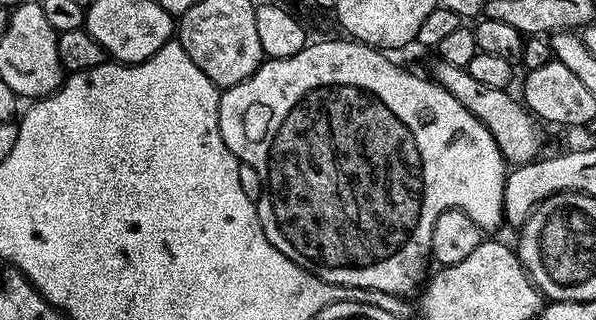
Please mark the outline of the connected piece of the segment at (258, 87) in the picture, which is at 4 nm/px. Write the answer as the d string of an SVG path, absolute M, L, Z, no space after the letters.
M353 38L341 39L307 43L305 48L283 60L263 59L250 77L219 95L220 134L230 153L241 163L252 166L256 174L260 174L262 193L256 202L258 217L264 226L268 242L272 242L272 246L276 246L276 250L280 250L284 258L296 262L296 266L316 274L316 278L329 284L384 290L388 294L406 296L414 287L417 289L423 283L422 271L430 256L432 226L436 226L436 218L440 218L440 214L444 214L449 208L459 208L483 230L494 228L504 220L502 191L506 185L508 165L502 159L498 143L492 138L492 134L468 109L460 106L460 102L456 102L456 98L448 94L448 90L435 84L433 79L426 77L425 80L424 77L393 64L386 57L389 55L385 51L373 48L371 44L360 44Z

